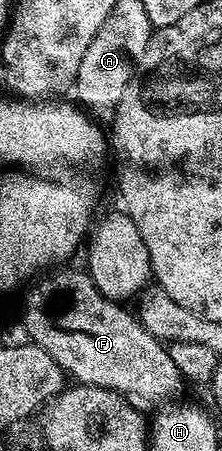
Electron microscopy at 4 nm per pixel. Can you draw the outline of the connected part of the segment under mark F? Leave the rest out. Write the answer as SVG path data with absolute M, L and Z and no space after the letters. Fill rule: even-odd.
M72 267L57 268L31 286L24 301L27 340L42 347L73 382L121 393L144 411L175 402L186 382L174 367L165 342L150 335L121 302L106 299L83 268L68 268Z

